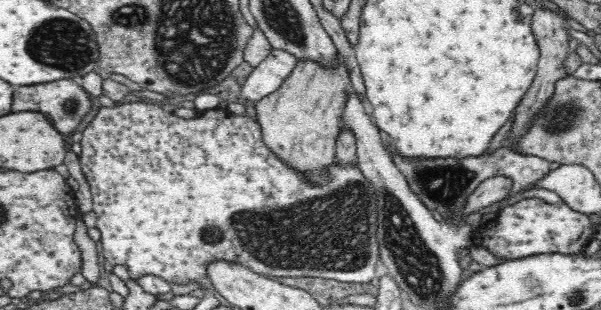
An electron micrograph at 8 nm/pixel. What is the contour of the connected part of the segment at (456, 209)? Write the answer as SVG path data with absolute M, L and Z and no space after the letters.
M382 131L381 134L384 138L385 149L391 155L391 160L395 162L396 169L402 172L411 192L415 193L432 213L440 215L442 221L451 227L466 224L465 218L462 218L466 201L485 179L497 175L512 178L512 191L509 194L515 194L528 184L542 179L550 171L548 160L538 156L520 155L503 145L492 151L487 149L483 154L475 156L404 156L393 147L388 135Z

